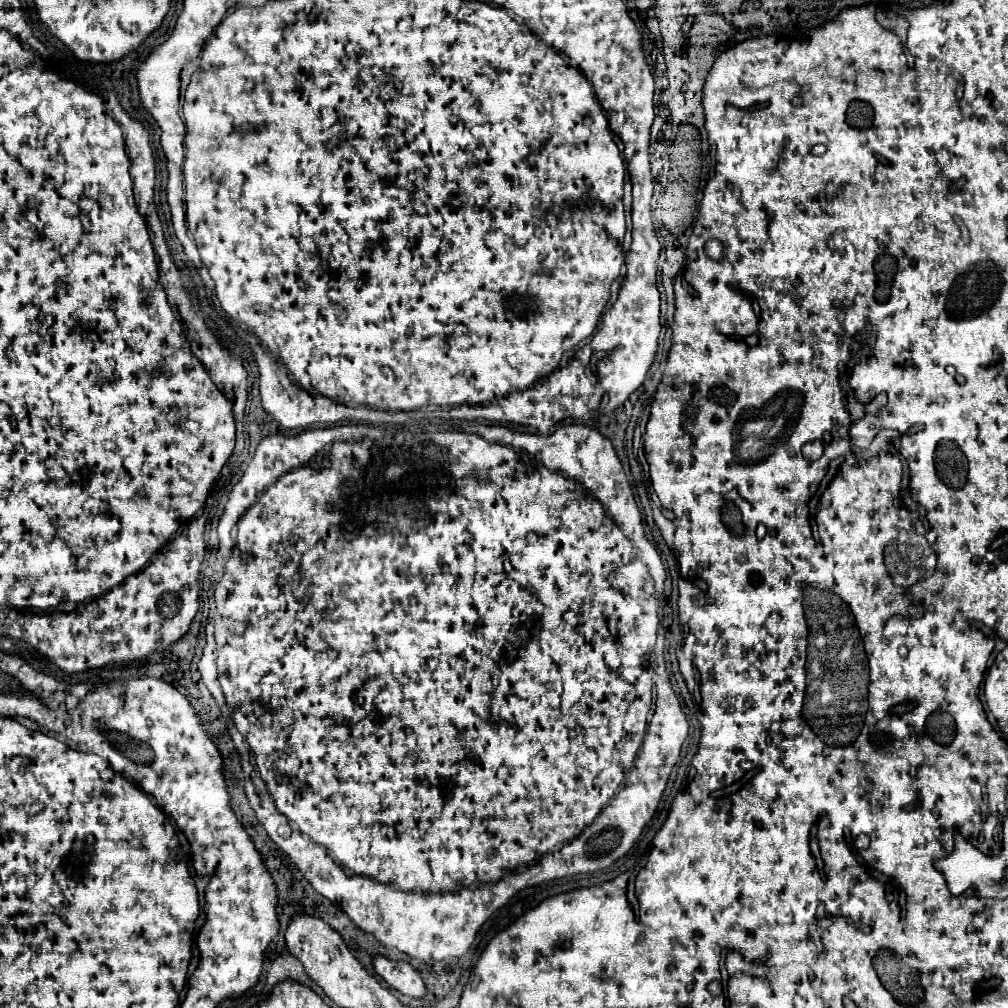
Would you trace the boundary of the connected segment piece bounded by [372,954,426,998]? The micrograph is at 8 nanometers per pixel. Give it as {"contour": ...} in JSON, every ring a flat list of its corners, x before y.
{"contour":[[378,954,372,958,372,964,374,964,374,970,388,982,388,986,400,990,402,994,412,998,420,998,426,994,420,974,408,962,394,962]]}

